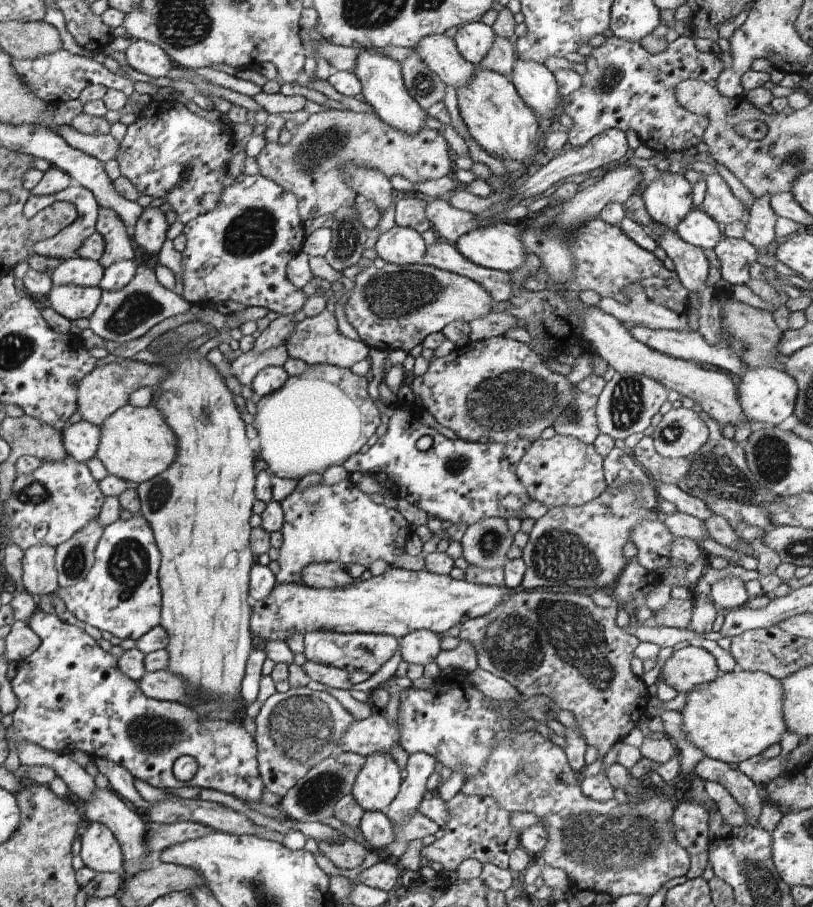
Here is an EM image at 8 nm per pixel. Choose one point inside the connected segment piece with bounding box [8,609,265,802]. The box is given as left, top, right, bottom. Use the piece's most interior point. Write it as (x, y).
(70, 692)

